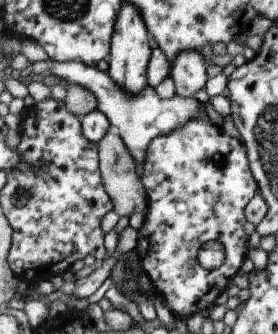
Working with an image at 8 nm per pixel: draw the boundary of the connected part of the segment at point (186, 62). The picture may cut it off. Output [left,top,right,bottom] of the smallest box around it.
[171,50,210,98]

